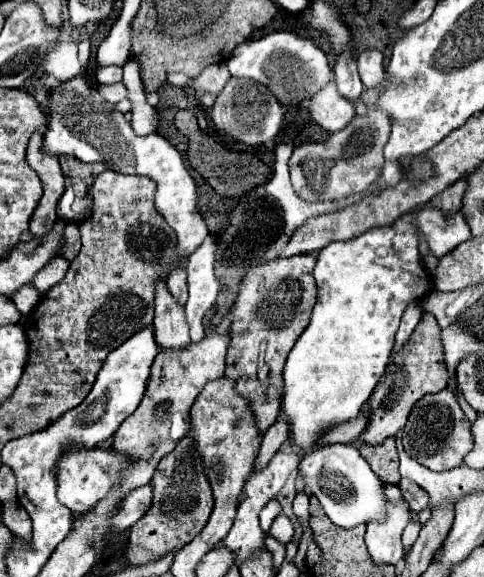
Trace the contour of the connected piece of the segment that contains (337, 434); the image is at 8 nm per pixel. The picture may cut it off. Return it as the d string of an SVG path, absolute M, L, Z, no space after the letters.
M363 410L363 414L359 414L359 418L355 418L355 422L347 422L347 426L337 426L335 430L331 430L331 434L325 434L323 444L351 444L357 440L357 436L367 428L367 414Z

